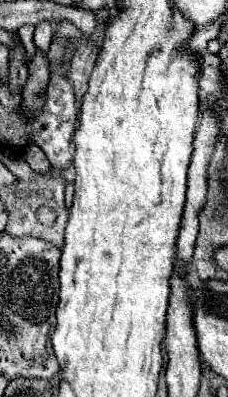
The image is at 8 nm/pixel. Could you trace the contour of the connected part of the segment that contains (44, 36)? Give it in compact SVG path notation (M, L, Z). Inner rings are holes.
M42 21L42 25L36 27L36 33L34 33L34 43L38 45L40 51L48 53L48 47L50 47L50 39L52 39L52 27L48 21Z

